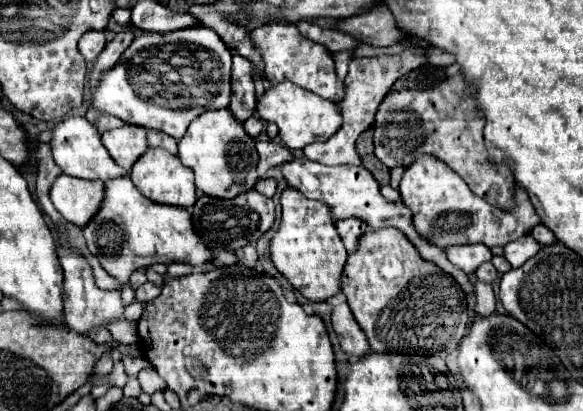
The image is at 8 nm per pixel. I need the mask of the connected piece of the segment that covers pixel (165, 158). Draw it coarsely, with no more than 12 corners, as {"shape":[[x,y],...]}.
{"shape":[[150,147],[132,167],[140,193],[156,203],[190,207],[192,169]]}

